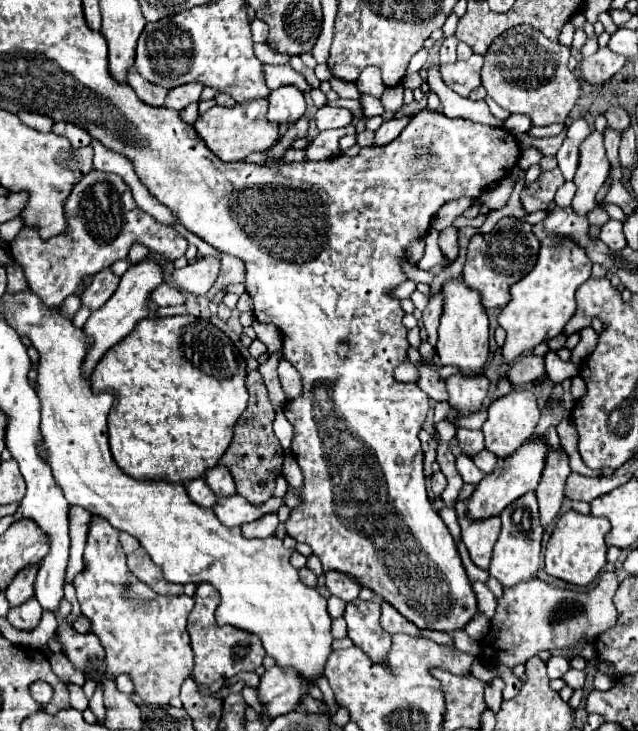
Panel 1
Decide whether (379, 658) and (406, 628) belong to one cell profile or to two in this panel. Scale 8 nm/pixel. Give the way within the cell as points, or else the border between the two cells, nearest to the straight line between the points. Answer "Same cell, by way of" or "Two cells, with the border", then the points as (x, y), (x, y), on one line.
Two cells, with the border (381, 600), (380, 624), (382, 625), (382, 628), (386, 632), (388, 632), (388, 634), (390, 634), (390, 636), (392, 637)

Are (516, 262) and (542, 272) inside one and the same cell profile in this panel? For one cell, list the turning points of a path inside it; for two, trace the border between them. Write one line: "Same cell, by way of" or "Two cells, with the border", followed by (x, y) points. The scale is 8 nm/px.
Two cells, with the border (510, 302), (510, 288), (517, 284), (518, 280), (522, 280), (526, 274), (529, 274), (536, 265), (541, 246), (540, 241)

